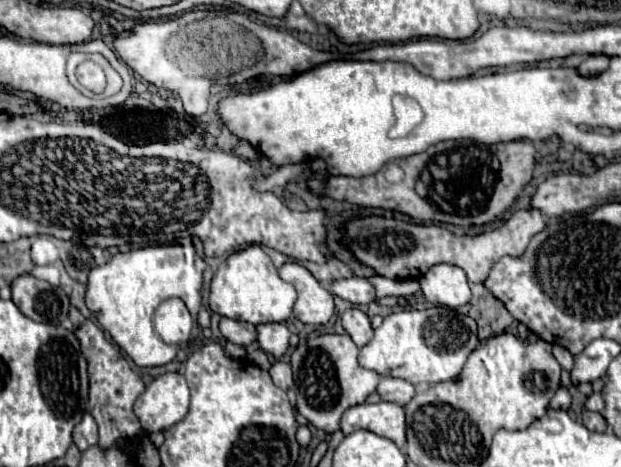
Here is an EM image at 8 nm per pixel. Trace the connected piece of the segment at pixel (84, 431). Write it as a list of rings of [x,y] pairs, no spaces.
[[[85,413],[81,423],[75,425],[73,429],[73,443],[79,447],[79,451],[85,451],[91,445],[97,445],[99,433],[97,433],[97,423],[91,413]]]

